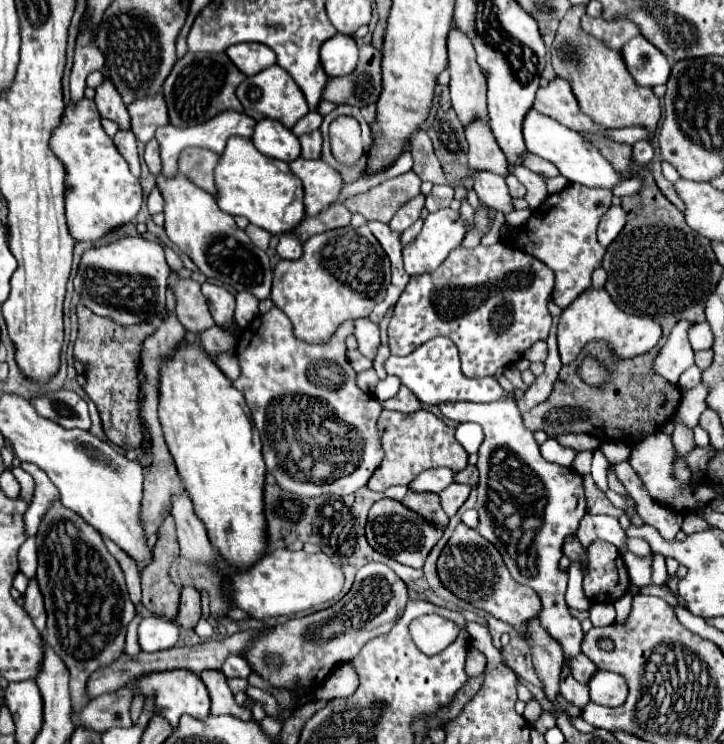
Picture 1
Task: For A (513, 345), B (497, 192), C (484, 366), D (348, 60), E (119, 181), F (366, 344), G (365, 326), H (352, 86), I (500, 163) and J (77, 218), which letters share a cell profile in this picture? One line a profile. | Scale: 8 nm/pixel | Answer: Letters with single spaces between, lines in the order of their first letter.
A C
B
D
E J
F G
H
I

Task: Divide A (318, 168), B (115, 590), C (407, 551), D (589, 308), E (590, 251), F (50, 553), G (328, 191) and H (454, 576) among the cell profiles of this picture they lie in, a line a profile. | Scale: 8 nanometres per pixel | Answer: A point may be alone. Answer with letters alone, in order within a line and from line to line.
A G
B F
C
D
E
H

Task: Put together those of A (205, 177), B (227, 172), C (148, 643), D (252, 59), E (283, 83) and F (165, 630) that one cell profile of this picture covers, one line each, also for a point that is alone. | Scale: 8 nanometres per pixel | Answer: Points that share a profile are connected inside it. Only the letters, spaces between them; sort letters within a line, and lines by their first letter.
A
B
C F
D
E

